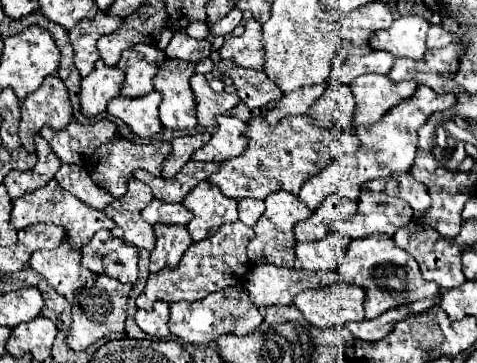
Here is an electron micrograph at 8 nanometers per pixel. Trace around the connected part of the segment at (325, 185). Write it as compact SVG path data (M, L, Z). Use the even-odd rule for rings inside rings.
M420 85L416 89L416 93L404 101L400 101L400 105L392 107L376 125L372 127L356 127L356 135L360 139L360 147L354 155L340 155L336 157L332 163L328 163L326 169L322 169L318 175L310 177L302 189L300 189L300 201L306 203L312 211L328 201L330 197L344 197L344 199L352 199L354 209L352 213L348 213L346 219L336 219L336 221L348 221L353 217L358 208L358 199L360 196L360 185L378 177L386 177L386 175L396 175L396 173L406 173L416 157L416 147L418 147L418 135L416 131L428 121L428 117L436 111L446 111L456 103L456 95L452 93L436 93L426 85Z

